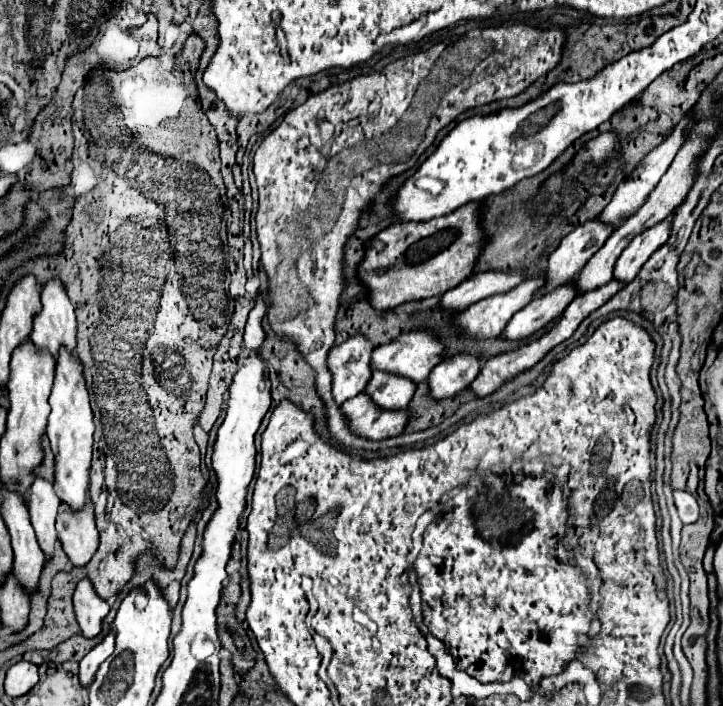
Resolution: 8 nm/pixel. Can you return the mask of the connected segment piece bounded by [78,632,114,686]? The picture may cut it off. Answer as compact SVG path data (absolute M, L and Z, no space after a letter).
M110 632L102 644L94 646L82 660L80 660L80 670L78 670L78 678L82 686L90 686L90 682L94 680L96 670L100 668L100 664L114 652L114 632Z

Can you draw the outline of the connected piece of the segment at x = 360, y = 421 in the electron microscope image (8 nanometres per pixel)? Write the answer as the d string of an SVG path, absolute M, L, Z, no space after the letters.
M362 392L356 398L348 398L342 410L348 416L350 428L370 440L400 436L410 420L408 410L380 410L368 394Z

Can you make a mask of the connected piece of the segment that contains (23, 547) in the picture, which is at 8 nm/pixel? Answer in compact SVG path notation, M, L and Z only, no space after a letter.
M4 488L2 492L4 492L2 518L12 536L12 550L14 550L12 574L16 576L20 588L24 588L32 596L38 590L38 580L46 558L38 546L34 528L30 524L28 506L20 500L20 494L8 492Z

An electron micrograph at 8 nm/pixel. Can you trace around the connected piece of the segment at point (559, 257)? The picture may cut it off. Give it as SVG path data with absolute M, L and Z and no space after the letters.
M598 218L588 220L566 234L560 246L548 258L548 282L546 288L536 294L536 298L574 278L584 268L584 262L588 262L588 258L592 258L592 254L596 254L610 236L612 226L604 226L604 222Z

